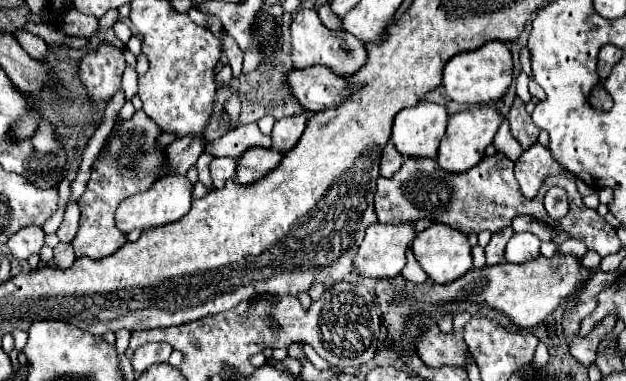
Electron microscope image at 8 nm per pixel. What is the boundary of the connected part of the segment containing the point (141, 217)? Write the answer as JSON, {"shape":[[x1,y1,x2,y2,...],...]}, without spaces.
{"shape":[[166,175,158,179,148,191,138,193,134,197,128,197,122,201,122,205,116,211,116,227,122,233,130,233,134,229,150,229,174,223,182,219,192,205,192,183,186,175]]}

